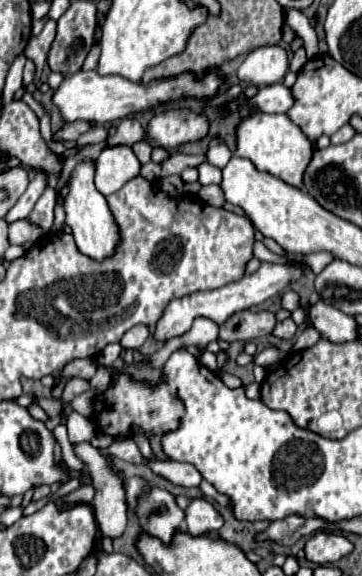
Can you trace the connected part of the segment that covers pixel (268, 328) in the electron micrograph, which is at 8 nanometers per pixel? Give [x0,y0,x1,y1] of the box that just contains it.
[219,311,275,341]

